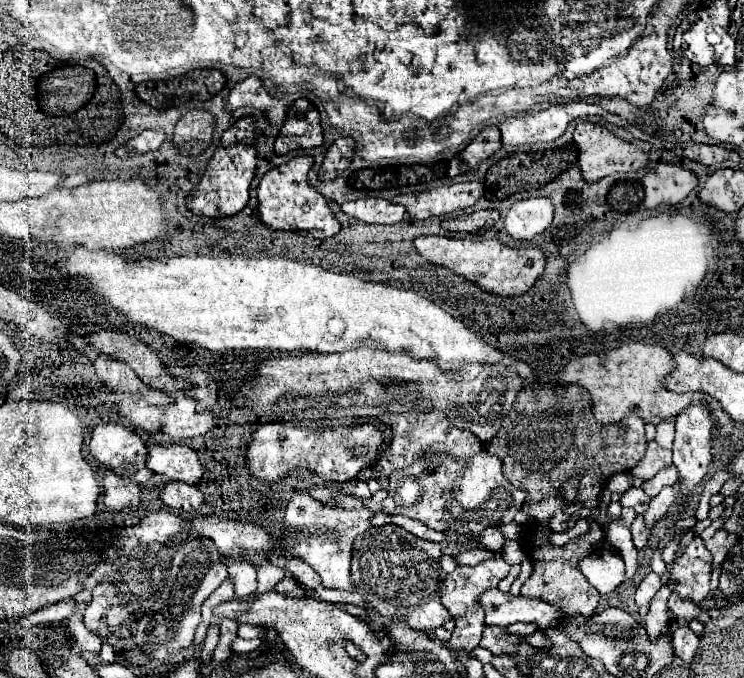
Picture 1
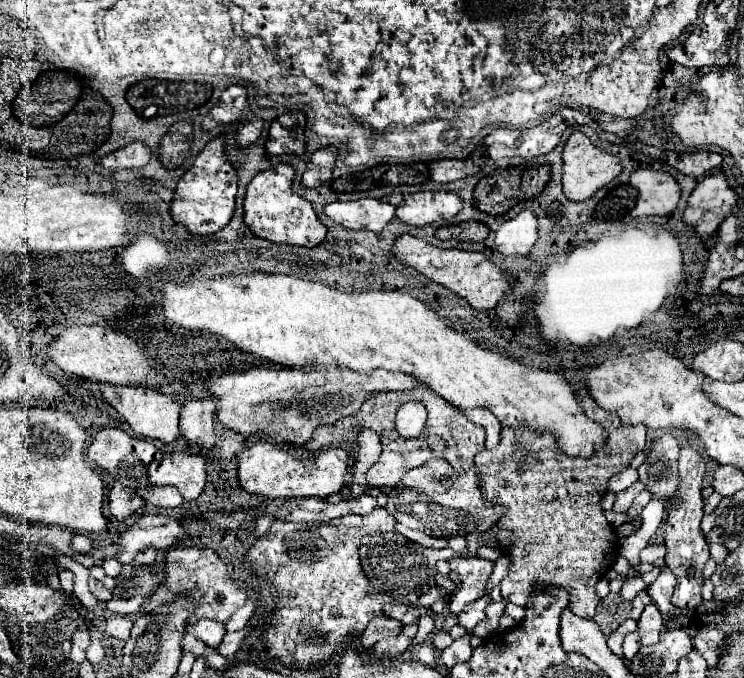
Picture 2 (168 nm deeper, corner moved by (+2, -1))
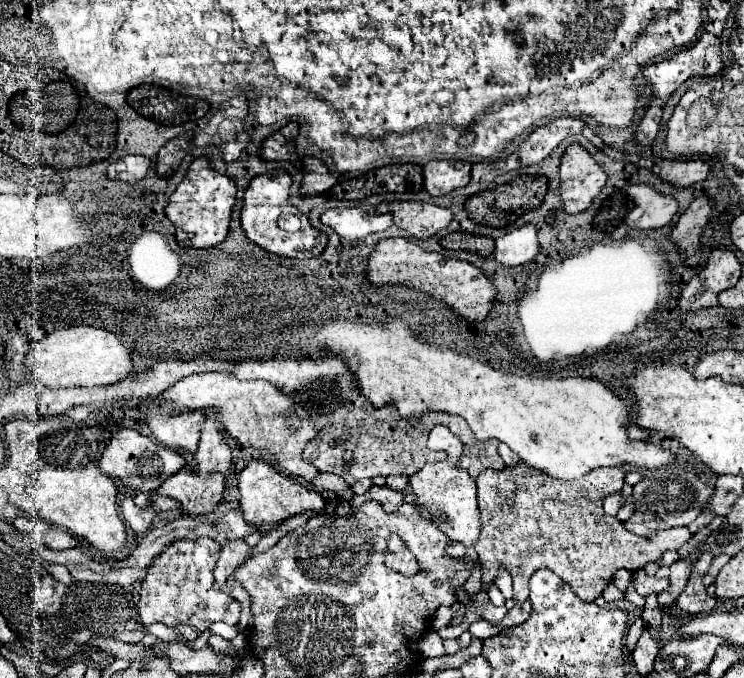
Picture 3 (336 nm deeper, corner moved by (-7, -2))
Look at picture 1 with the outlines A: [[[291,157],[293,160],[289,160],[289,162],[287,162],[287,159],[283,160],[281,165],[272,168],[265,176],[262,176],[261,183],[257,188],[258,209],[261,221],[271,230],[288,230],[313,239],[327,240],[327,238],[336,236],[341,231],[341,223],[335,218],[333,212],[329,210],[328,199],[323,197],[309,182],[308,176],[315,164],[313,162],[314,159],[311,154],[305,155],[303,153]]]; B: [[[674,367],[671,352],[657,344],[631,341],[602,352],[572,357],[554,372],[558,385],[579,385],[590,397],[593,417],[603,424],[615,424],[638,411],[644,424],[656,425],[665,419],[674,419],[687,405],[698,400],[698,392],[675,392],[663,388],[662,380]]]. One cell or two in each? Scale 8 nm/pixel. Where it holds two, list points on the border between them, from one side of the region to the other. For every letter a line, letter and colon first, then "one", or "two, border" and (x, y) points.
A: one
B: one

